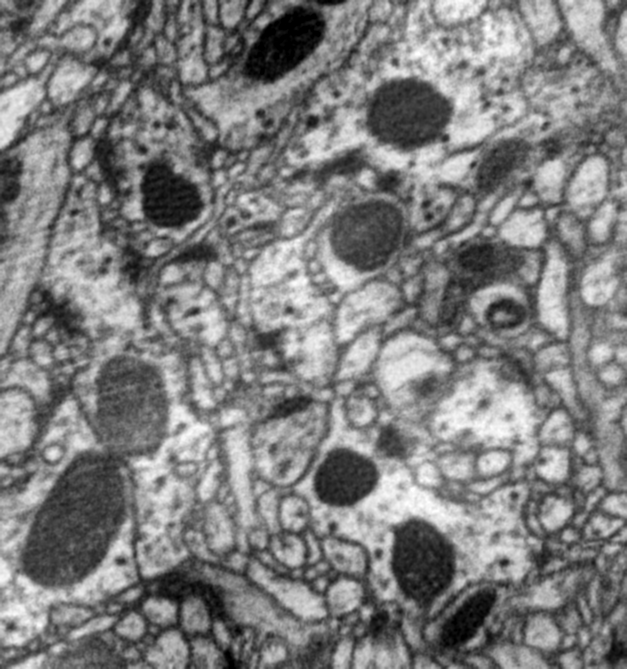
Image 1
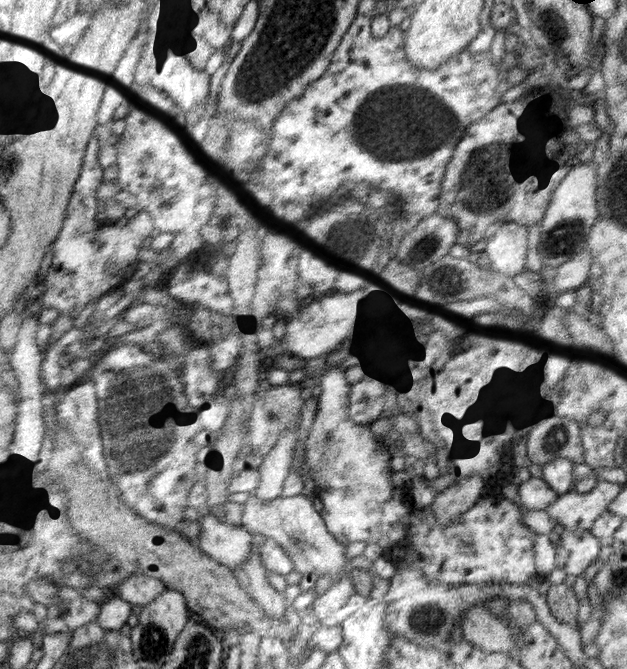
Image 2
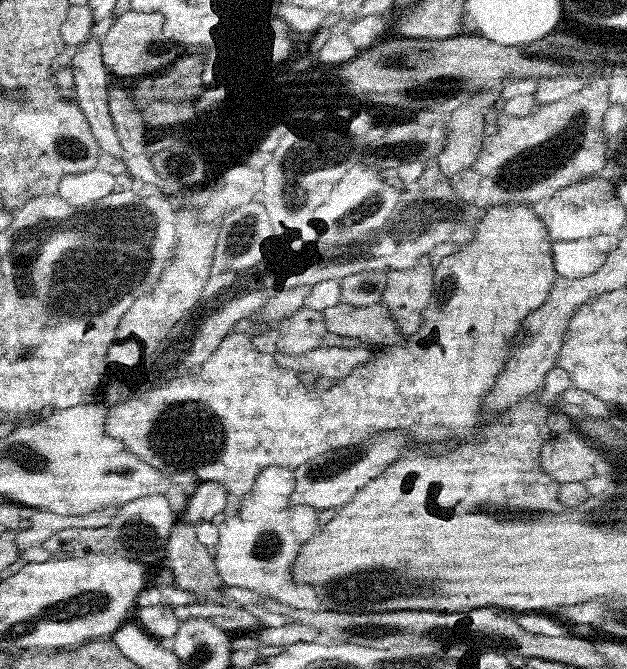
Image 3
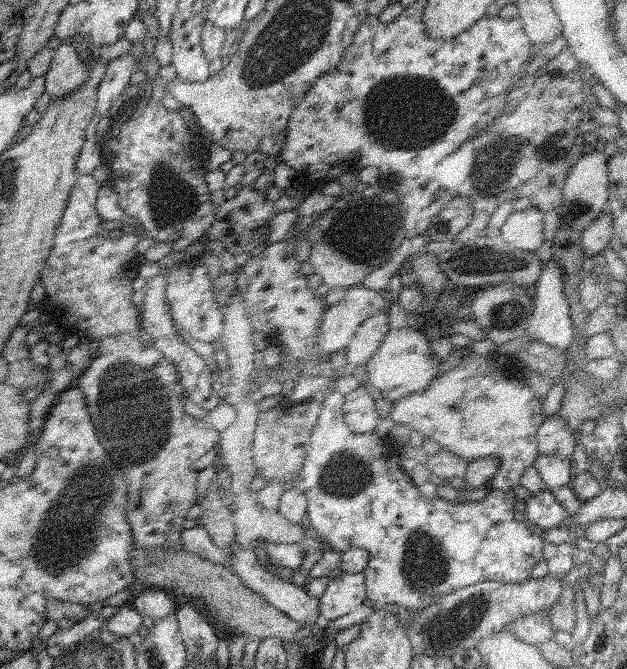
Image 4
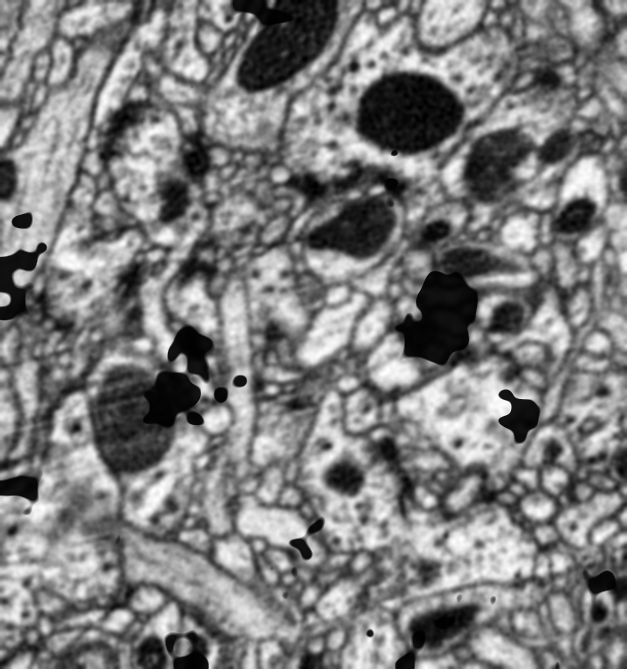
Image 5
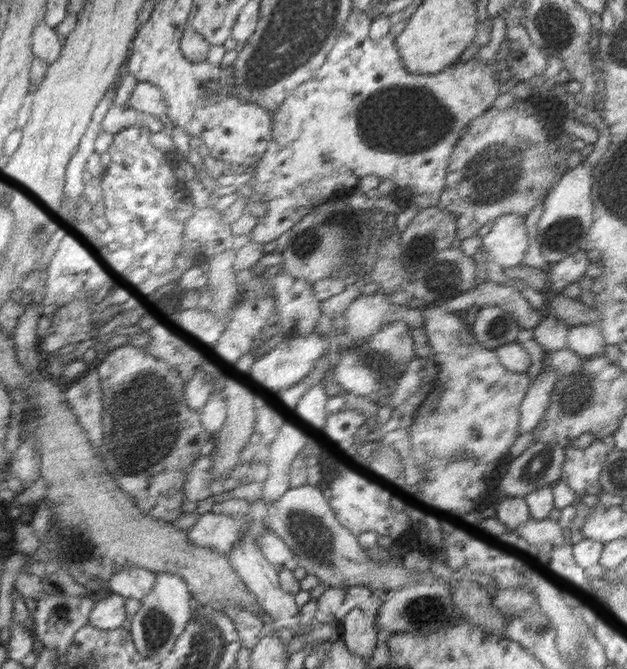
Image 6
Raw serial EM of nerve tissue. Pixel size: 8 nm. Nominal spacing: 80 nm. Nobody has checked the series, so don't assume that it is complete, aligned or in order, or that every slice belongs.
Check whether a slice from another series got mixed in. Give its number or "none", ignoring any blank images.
3

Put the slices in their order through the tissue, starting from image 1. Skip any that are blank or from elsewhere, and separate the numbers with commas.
1, 4, 5, 2, 6

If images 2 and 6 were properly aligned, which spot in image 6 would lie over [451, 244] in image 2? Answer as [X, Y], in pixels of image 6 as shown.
[453, 238]

